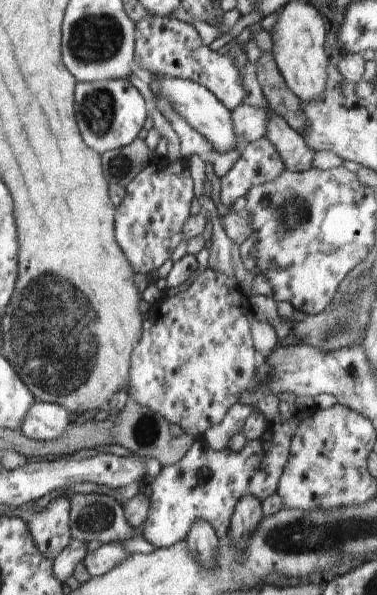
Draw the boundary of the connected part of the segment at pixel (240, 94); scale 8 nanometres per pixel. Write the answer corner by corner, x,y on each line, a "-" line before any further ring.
146,16
135,23
134,61
140,69
150,71
154,77
168,76
196,82
211,91
220,103
232,111
243,103
246,95
239,69
234,60
223,51
212,51
201,43
197,29
174,16

